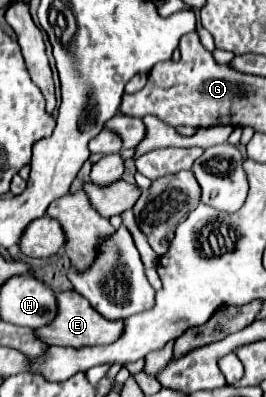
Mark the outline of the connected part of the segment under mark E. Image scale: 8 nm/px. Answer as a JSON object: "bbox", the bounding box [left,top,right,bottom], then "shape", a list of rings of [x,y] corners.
{"bbox":[34,290,122,346],"shape":[[[70,290],[70,292],[56,292],[56,318],[42,326],[36,328],[34,334],[40,342],[44,344],[60,344],[60,346],[102,346],[102,344],[110,344],[112,340],[116,340],[116,336],[120,336],[120,328],[122,322],[110,322],[104,320],[104,316],[100,316],[90,304],[88,300],[84,300],[84,296],[80,296],[78,292]]]}

